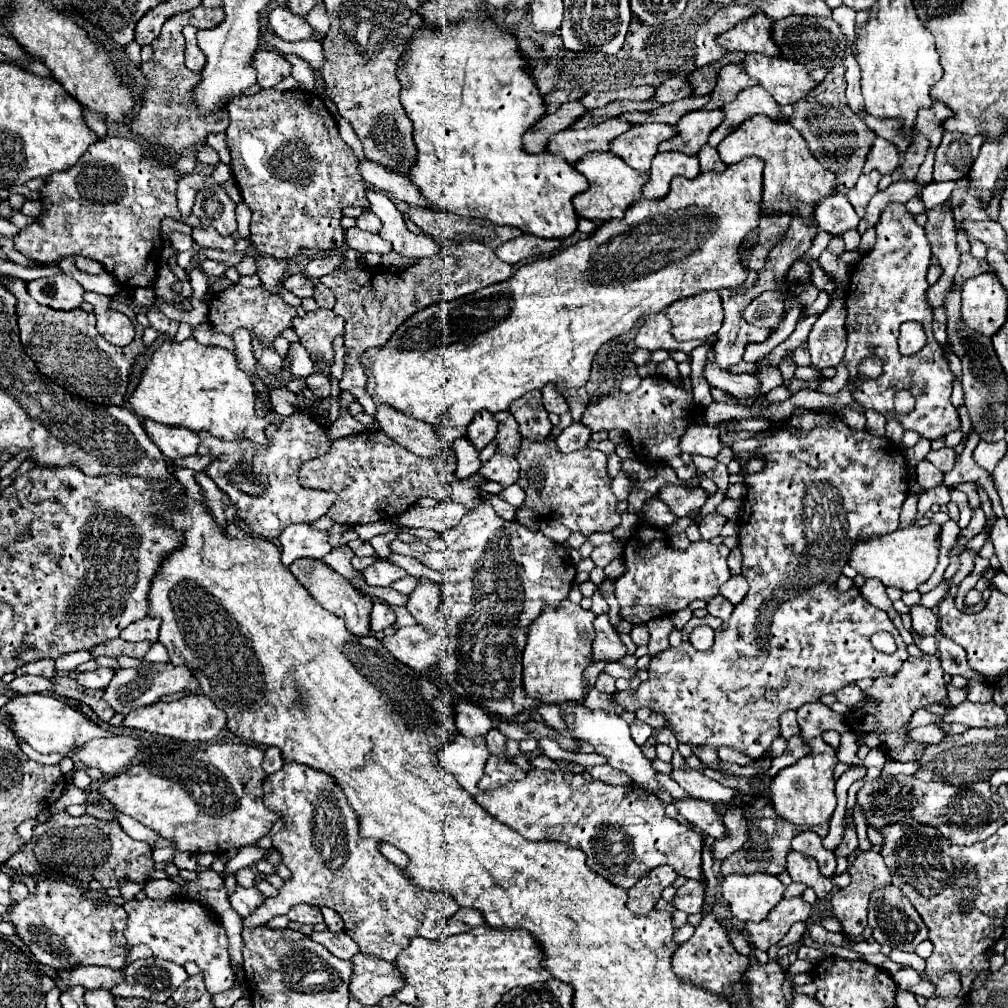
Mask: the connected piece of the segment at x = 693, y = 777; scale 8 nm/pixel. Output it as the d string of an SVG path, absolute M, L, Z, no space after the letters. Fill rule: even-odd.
M682 766L682 768L672 768L672 780L684 788L692 798L700 798L706 800L710 804L720 804L720 802L730 802L734 798L732 788L722 786L720 782L704 776L702 772L690 768L690 766Z

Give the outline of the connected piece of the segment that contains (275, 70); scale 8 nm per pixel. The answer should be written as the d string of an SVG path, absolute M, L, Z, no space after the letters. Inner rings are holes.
M256 52L252 58L252 68L256 68L256 84L260 88L274 88L286 76L290 76L290 62L278 52Z

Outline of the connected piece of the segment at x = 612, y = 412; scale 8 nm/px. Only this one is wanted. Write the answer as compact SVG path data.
M648 376L630 394L624 394L618 390L610 396L600 398L596 404L588 404L580 422L586 428L590 428L590 432L612 430L612 428L624 430L630 438L630 446L634 446L636 452L648 452L648 456L652 460L656 460L656 462L662 460L670 468L674 468L678 478L690 480L690 478L694 478L696 468L694 468L690 454L684 454L678 448L678 442L680 442L680 436L690 426L690 422L694 420L692 418L694 410L696 410L696 406L688 392L676 388L670 380L666 380L662 376Z

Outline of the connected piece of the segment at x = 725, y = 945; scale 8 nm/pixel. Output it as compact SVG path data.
M708 908L708 912L702 918L700 926L696 928L694 936L678 946L678 950L674 952L674 960L672 962L674 962L674 972L680 974L680 978L690 980L692 984L702 986L702 988L706 988L706 990L710 990L714 994L722 996L726 986L734 986L734 996L738 998L738 1004L740 1006L748 1006L748 996L744 994L742 984L740 984L742 972L748 966L748 958L734 950L728 932L718 924L716 914L714 914L712 908Z

